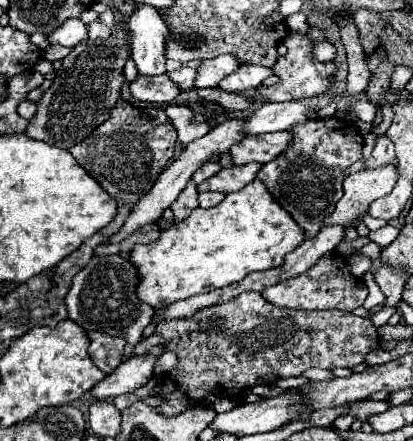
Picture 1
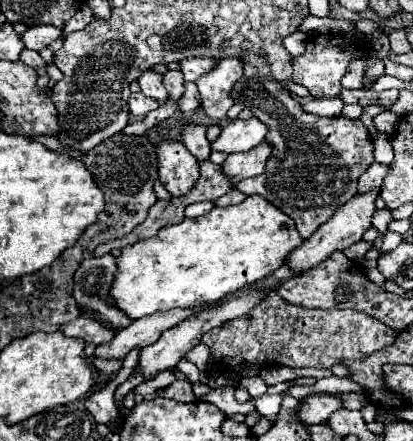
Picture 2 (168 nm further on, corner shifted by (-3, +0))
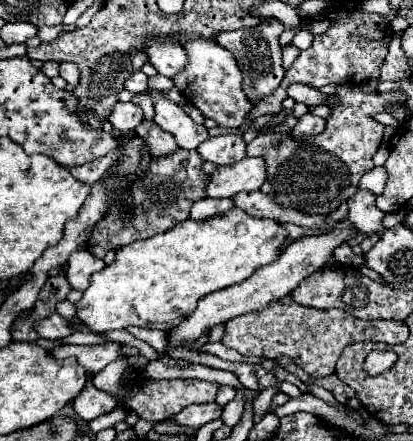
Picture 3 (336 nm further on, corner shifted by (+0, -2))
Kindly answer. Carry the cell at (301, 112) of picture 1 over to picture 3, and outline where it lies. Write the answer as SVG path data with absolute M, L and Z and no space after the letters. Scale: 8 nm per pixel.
M223 134L199 144L197 152L203 160L215 162L219 166L229 166L245 158L245 146L247 144L241 134Z

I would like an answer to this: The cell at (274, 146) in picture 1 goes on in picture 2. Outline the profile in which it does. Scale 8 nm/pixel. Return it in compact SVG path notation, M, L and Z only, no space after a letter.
M266 142L254 146L248 152L228 154L226 162L222 164L222 172L232 182L232 186L236 186L244 178L262 174L264 166L266 166L266 160L268 160L270 154L272 154L272 150L270 150L270 146L266 146Z

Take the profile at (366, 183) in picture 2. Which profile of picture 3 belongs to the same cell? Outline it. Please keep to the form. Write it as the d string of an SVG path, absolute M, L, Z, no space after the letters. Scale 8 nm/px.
M357 190L355 196L351 196L347 200L349 220L363 234L375 234L381 230L381 218L385 214L375 206L375 198L377 198L377 194L373 194L369 190Z

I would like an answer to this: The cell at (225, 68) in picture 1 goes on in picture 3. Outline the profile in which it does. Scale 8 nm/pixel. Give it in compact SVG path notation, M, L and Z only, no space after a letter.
M151 40L151 42L145 44L145 50L149 54L151 64L163 76L173 78L175 74L183 72L183 68L187 66L187 52L181 46L173 44L173 42Z

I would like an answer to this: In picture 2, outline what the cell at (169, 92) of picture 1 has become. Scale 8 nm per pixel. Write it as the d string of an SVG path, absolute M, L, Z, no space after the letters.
M142 92L138 94L130 94L130 100L128 100L128 110L132 116L140 116L144 118L148 112L156 110L158 108L158 102L154 102L152 98L146 98Z

